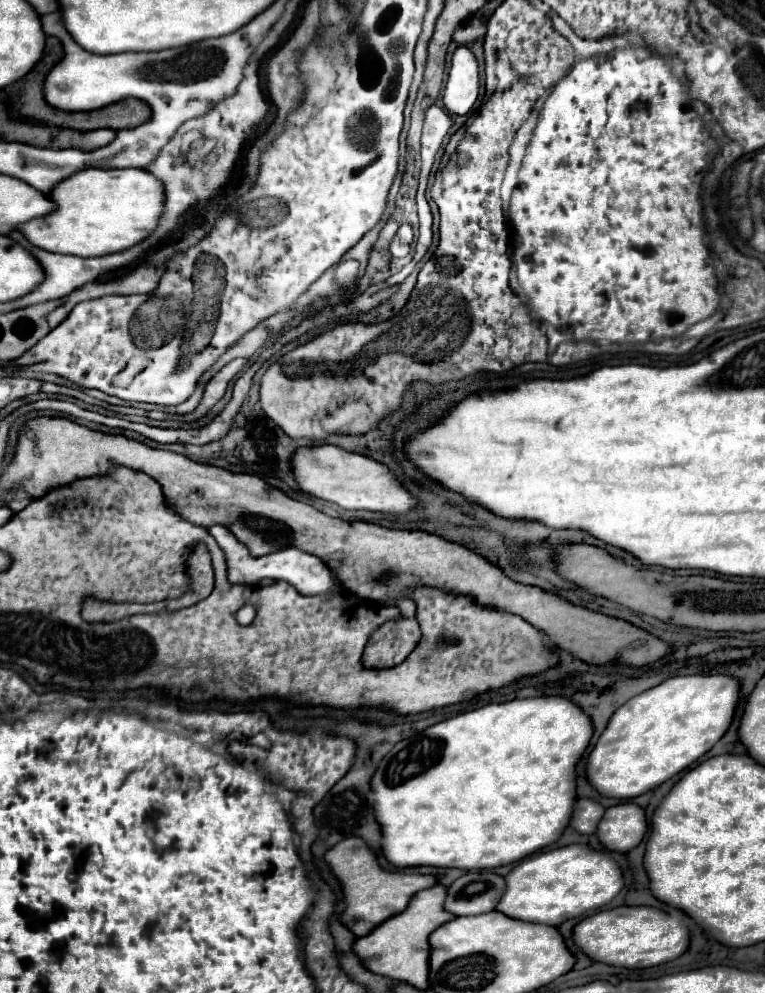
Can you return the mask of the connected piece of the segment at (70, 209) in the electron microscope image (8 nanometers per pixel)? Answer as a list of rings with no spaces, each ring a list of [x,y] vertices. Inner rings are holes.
[[[84,169],[58,183],[50,197],[58,203],[58,215],[26,223],[22,233],[36,247],[76,257],[112,255],[142,243],[158,227],[166,203],[162,181],[146,169]]]

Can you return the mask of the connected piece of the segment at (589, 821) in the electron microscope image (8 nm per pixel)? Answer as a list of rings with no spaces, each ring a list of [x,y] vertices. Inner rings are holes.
[[[578,799],[576,803],[576,809],[574,809],[574,819],[572,819],[572,827],[578,831],[578,833],[594,833],[600,819],[604,817],[604,807],[594,801],[594,799]]]

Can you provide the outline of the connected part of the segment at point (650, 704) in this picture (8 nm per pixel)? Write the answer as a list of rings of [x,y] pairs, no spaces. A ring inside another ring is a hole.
[[[678,675],[662,681],[660,685],[632,697],[624,703],[610,719],[608,727],[600,735],[596,747],[588,755],[588,781],[608,797],[632,799],[638,797],[670,777],[684,771],[688,765],[696,763],[704,753],[708,753],[728,731],[736,707],[740,701],[740,683],[732,675]]]

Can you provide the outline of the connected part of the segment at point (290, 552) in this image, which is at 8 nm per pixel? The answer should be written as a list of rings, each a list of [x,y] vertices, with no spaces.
[[[286,547],[280,551],[274,551],[270,555],[258,557],[258,559],[248,559],[248,563],[244,567],[240,567],[240,575],[228,575],[230,583],[258,583],[260,579],[268,577],[268,579],[282,579],[292,583],[302,595],[318,595],[318,593],[328,593],[334,583],[332,583],[332,575],[330,569],[326,567],[326,563],[322,563],[322,559],[298,551],[296,547]]]

